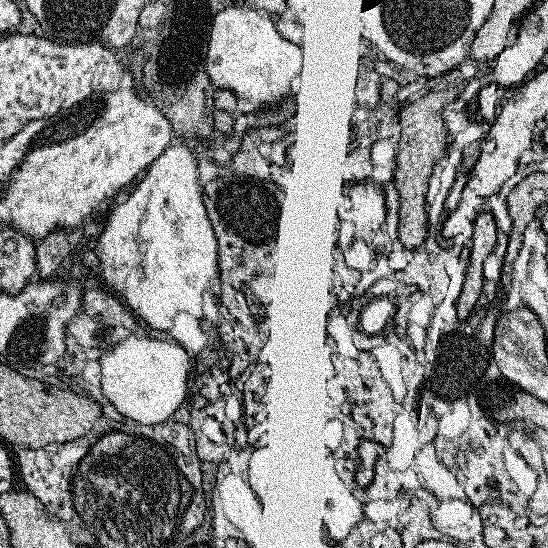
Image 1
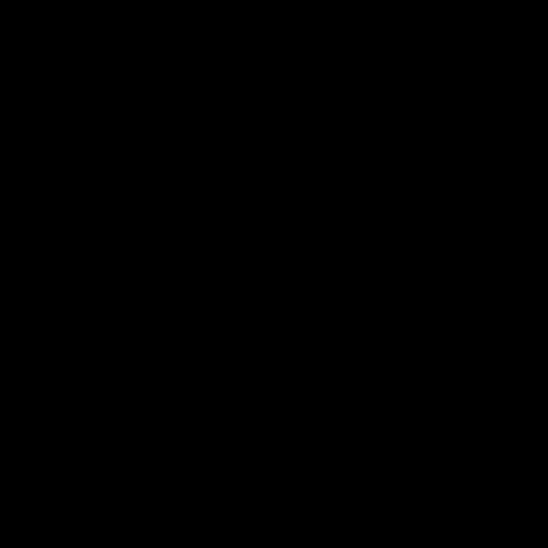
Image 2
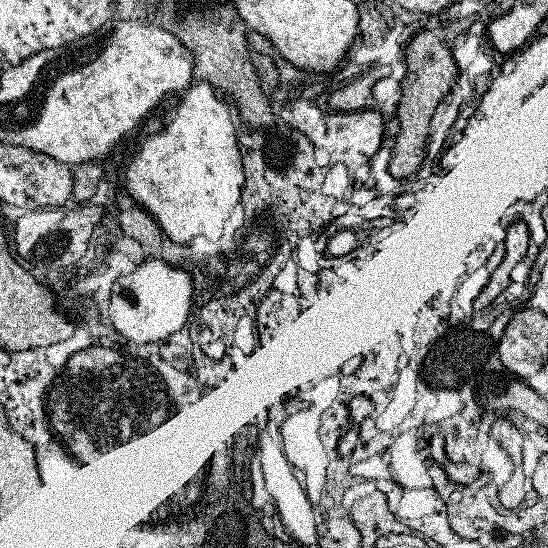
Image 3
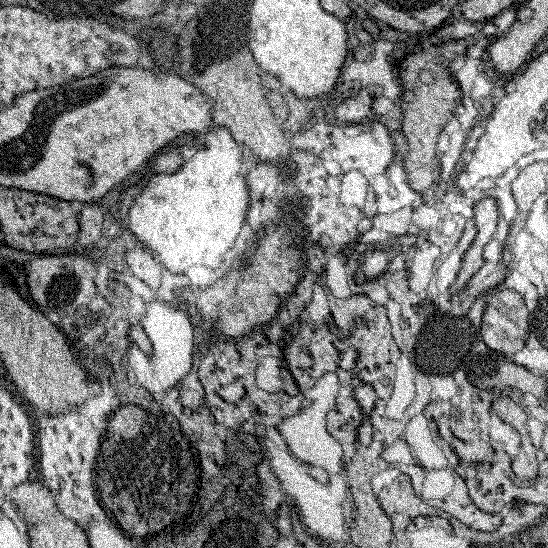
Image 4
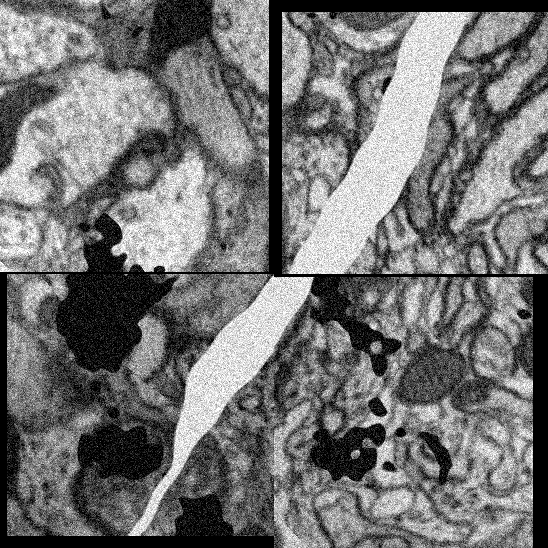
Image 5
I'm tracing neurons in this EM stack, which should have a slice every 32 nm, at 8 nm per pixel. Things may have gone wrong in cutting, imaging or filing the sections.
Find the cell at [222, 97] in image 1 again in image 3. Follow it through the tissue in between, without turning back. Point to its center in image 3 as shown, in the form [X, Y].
[261, 44]

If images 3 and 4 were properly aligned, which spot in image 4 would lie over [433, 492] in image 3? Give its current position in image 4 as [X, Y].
[451, 471]

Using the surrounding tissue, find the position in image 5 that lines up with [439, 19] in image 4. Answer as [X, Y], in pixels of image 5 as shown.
[393, 40]

